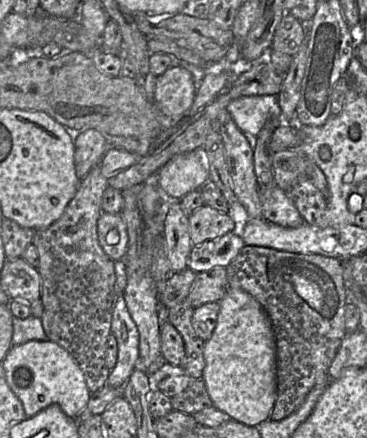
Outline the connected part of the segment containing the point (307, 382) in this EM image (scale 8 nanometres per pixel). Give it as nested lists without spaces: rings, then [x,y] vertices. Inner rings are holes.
[[[244,245],[226,267],[229,288],[249,293],[268,314],[276,342],[276,398],[269,419],[280,421],[293,413],[304,401],[317,380],[328,373],[345,331],[347,290],[343,262],[321,254],[304,254],[264,246]]]

